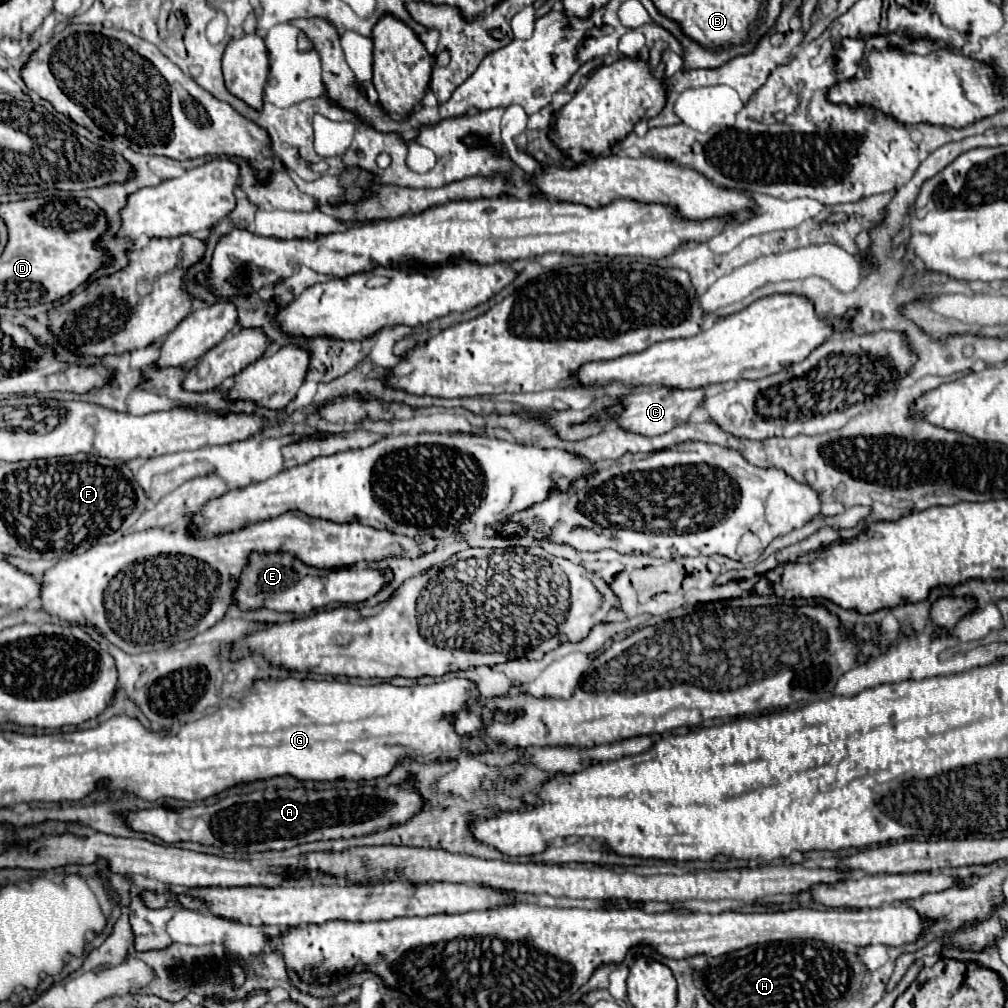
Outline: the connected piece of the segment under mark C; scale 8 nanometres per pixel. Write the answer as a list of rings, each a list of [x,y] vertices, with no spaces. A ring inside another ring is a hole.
[[[636,388],[626,396],[626,408],[622,412],[622,416],[618,418],[620,426],[624,430],[630,432],[640,432],[644,436],[658,436],[658,434],[666,434],[672,428],[676,428],[678,424],[684,424],[688,420],[688,416],[698,410],[702,406],[704,400],[704,388]]]

